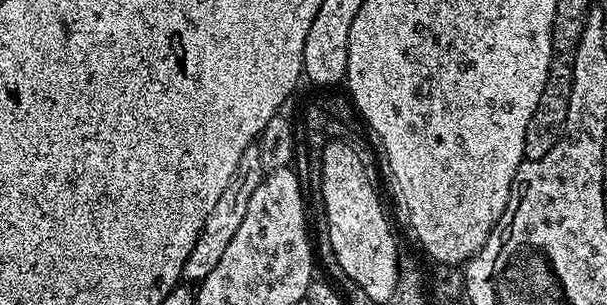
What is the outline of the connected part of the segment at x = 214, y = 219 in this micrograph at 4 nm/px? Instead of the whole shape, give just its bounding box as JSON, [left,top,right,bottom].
[182,144,267,284]

